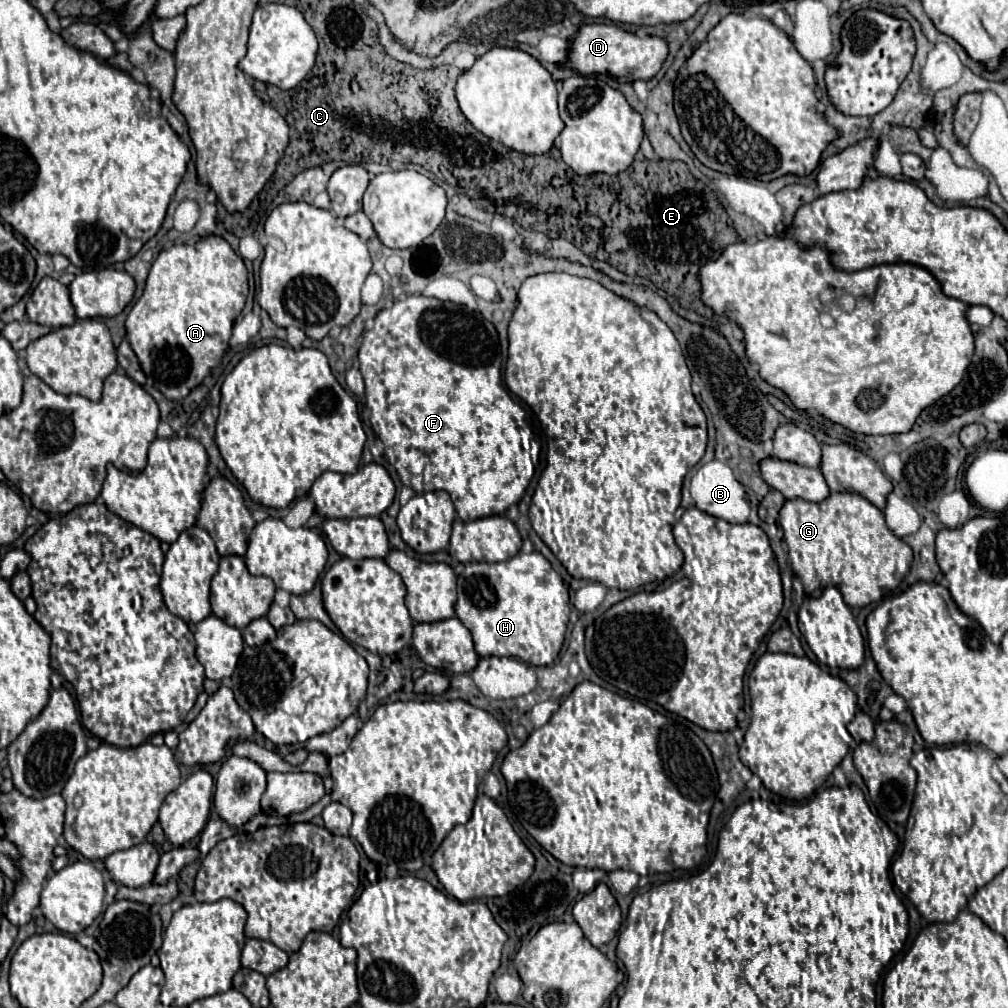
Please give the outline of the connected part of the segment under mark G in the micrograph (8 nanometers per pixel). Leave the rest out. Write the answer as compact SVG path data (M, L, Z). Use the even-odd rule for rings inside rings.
M830 493L830 497L818 505L804 499L786 501L780 509L778 523L784 531L792 571L802 581L808 597L818 597L822 585L834 585L842 597L846 597L846 605L866 607L890 595L902 583L912 563L912 549L886 527L884 513L856 493Z

